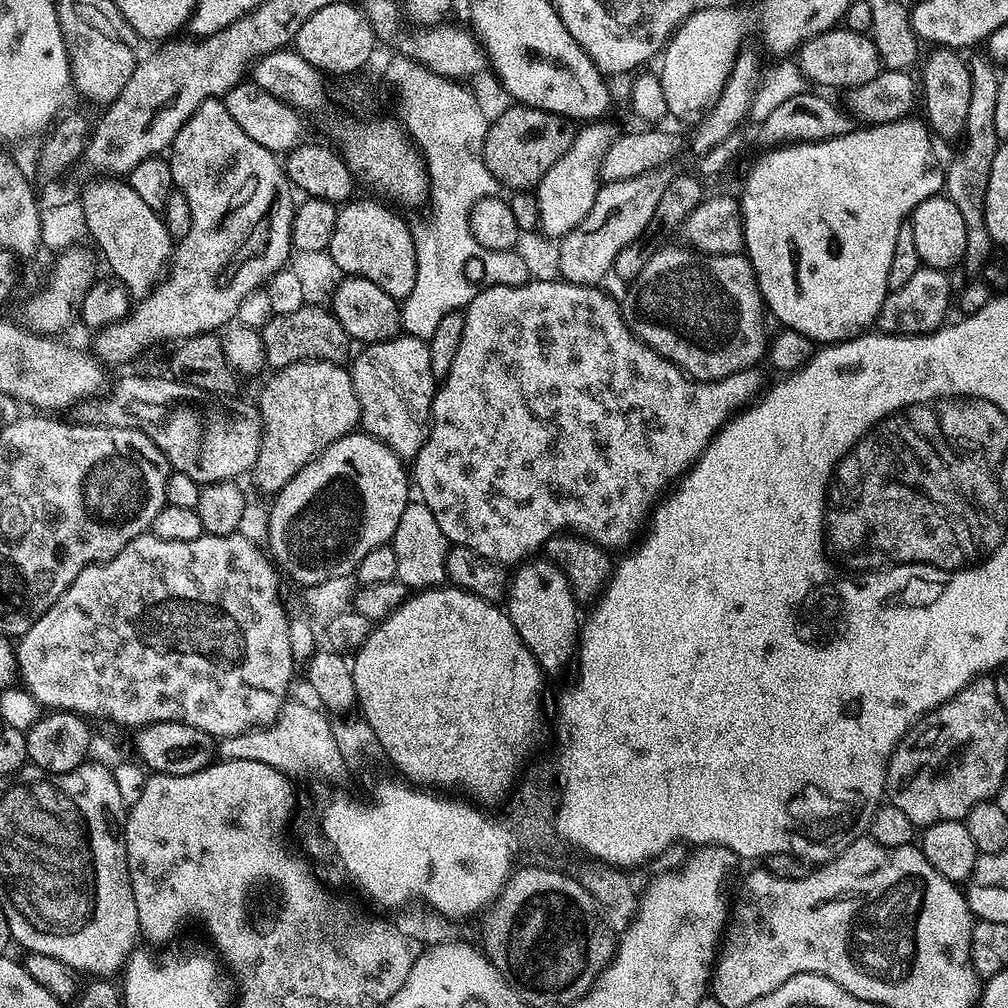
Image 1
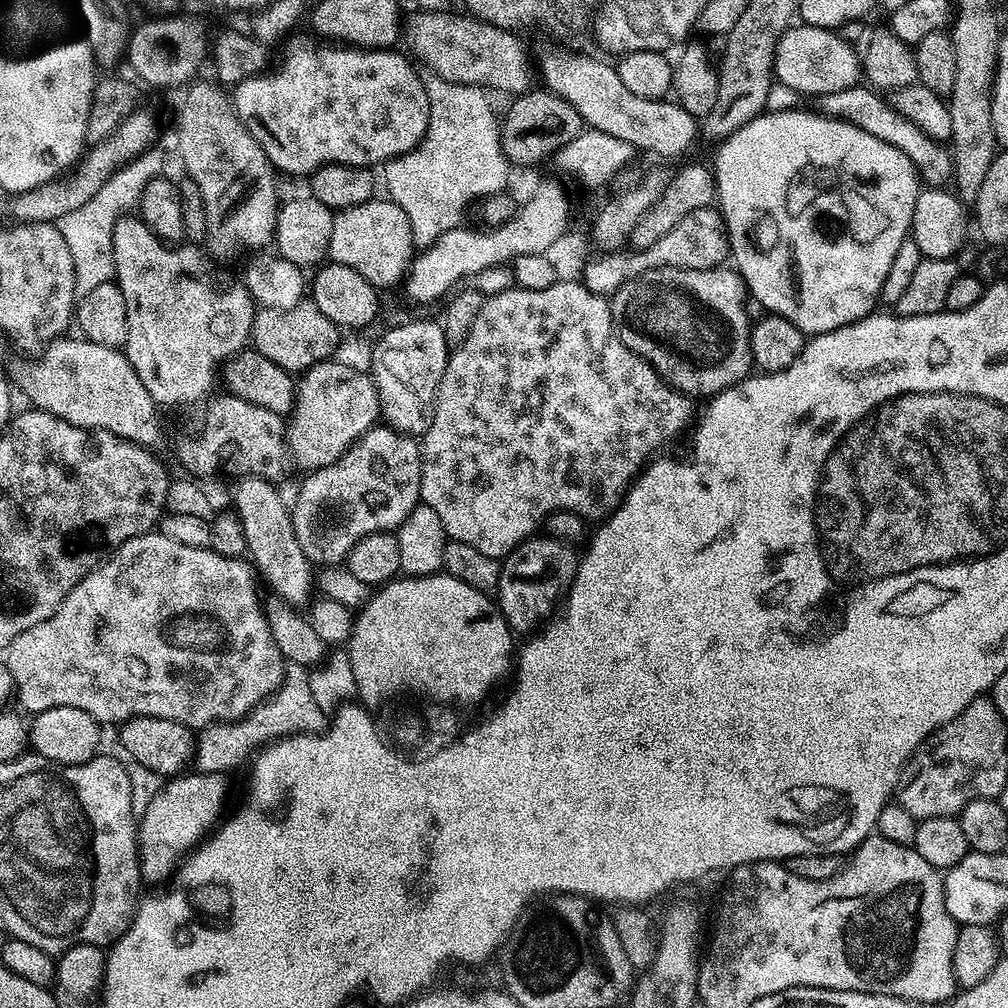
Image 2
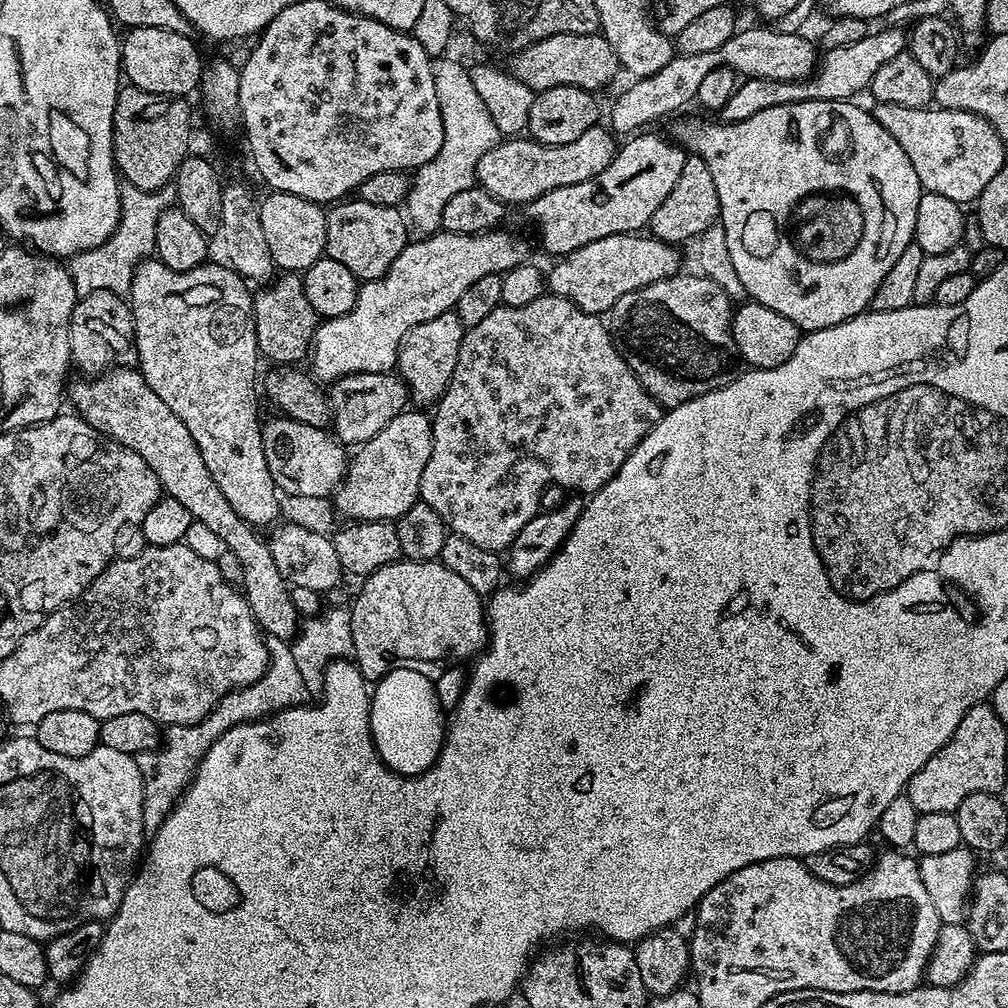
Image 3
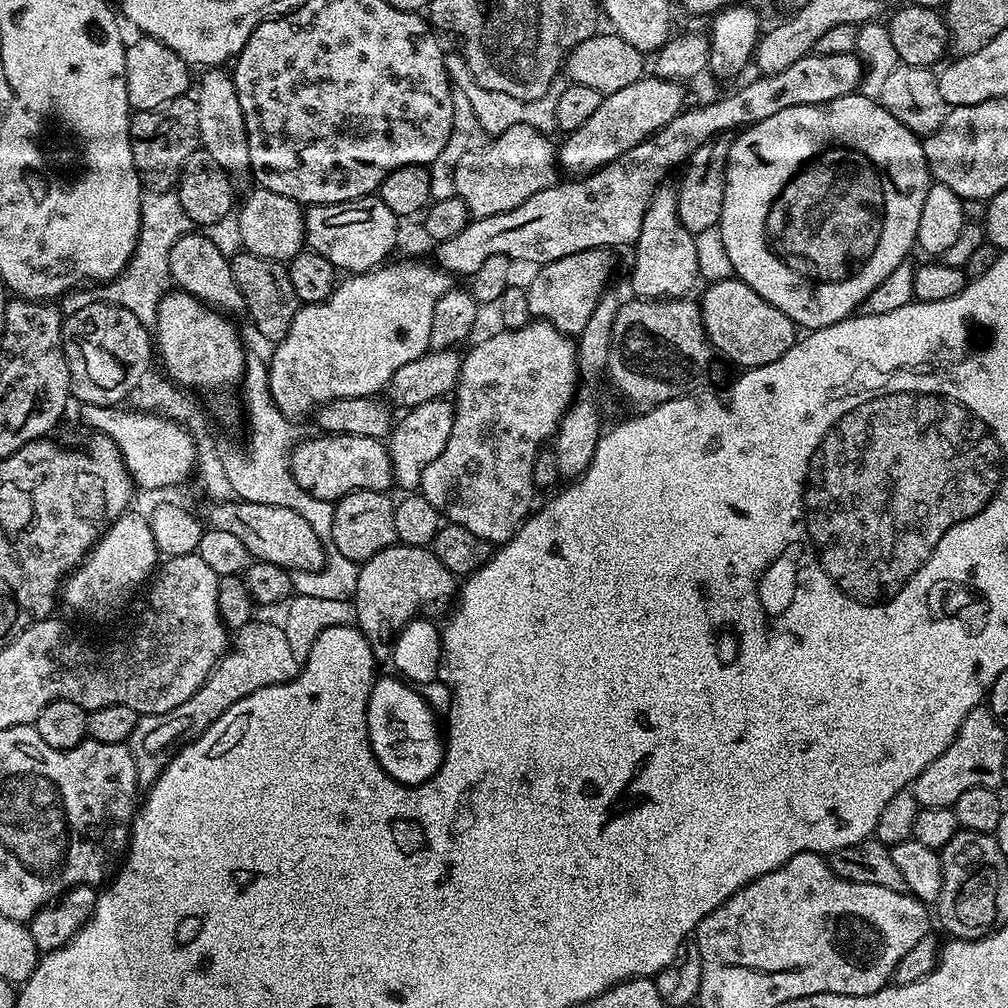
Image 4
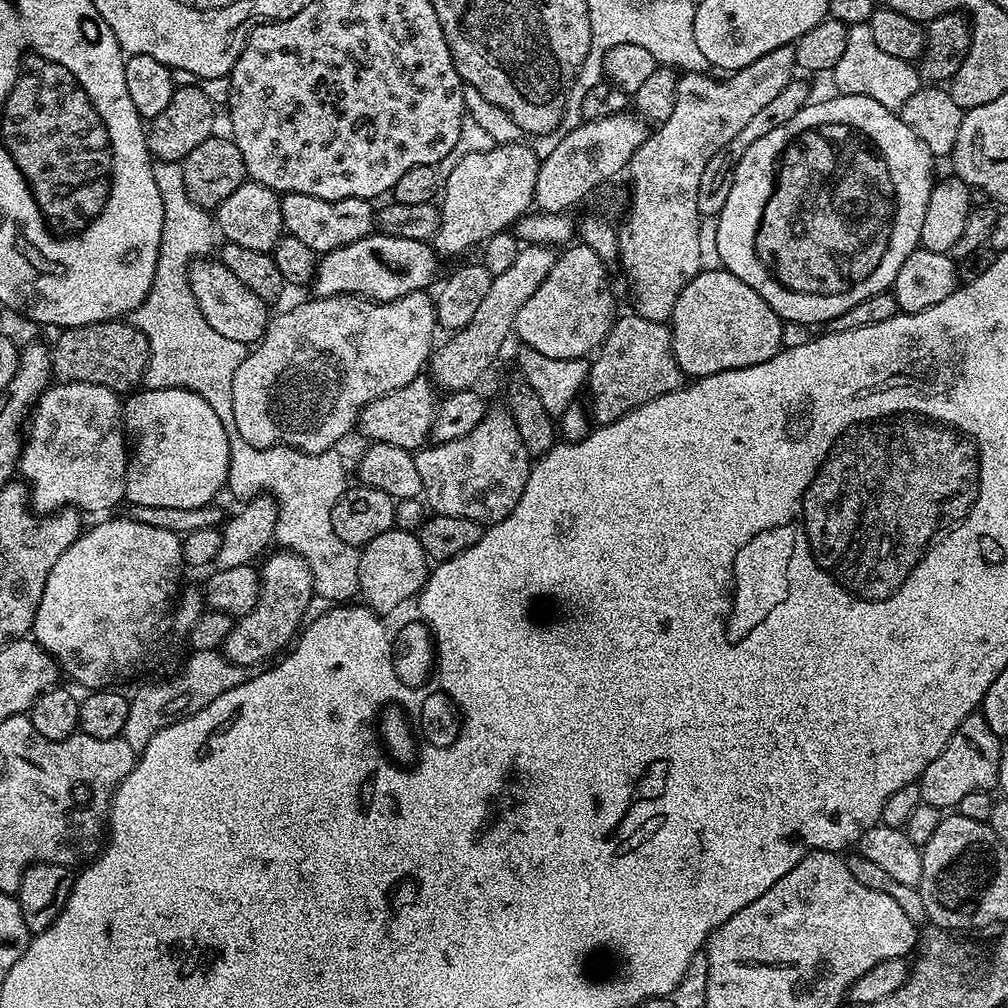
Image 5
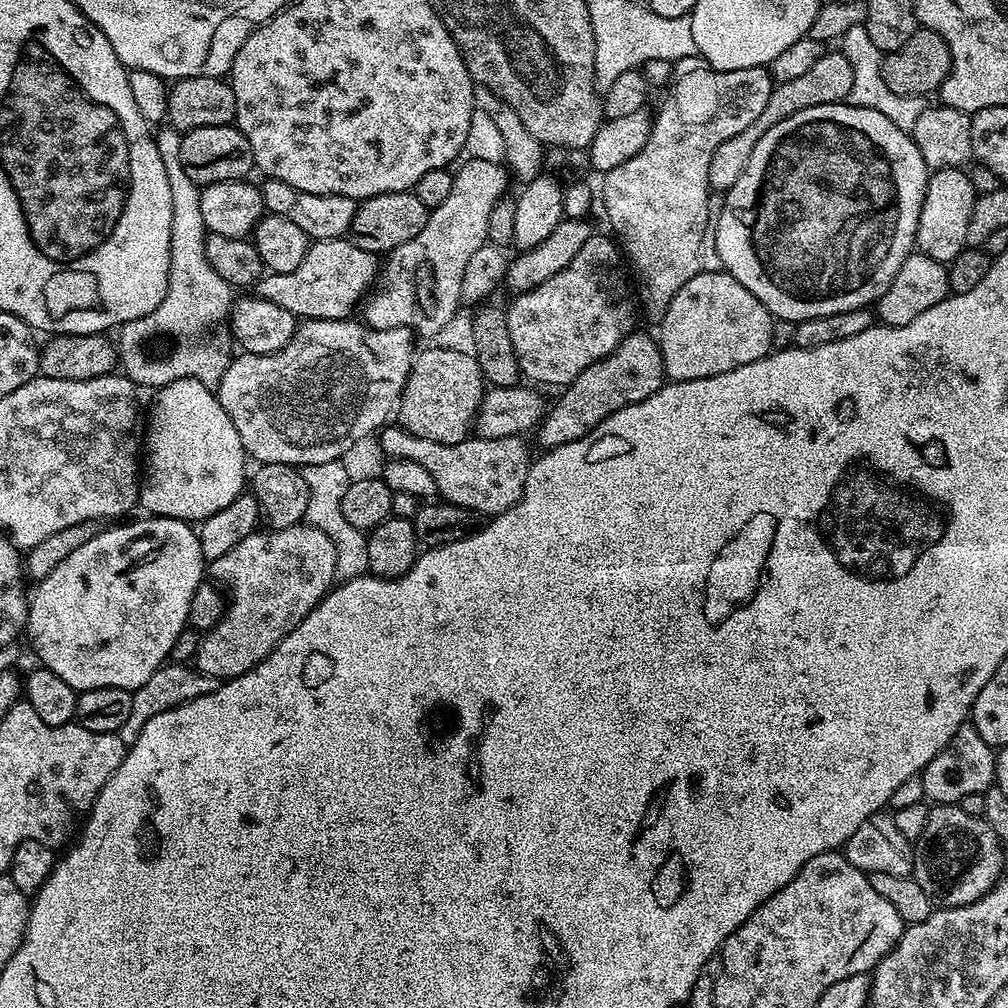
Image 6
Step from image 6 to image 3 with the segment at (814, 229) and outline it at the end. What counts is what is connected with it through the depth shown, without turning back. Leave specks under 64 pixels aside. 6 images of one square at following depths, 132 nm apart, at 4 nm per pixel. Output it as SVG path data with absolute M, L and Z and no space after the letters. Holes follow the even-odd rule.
M807 100L793 104L775 104L770 106L770 110L758 110L758 114L737 124L711 124L708 120L671 121L671 139L689 153L704 159L714 178L714 186L718 186L718 222L726 230L726 246L730 246L730 258L734 261L734 271L738 273L742 286L755 303L770 306L770 310L790 318L790 322L797 324L805 333L838 326L865 311L871 305L882 278L886 278L886 270L894 266L898 254L902 254L902 250L913 243L916 235L918 202L922 195L918 174L914 174L914 166L910 166L910 158L906 158L902 146L898 146L898 142L873 118L867 107L859 108L858 105L859 103L847 100Z

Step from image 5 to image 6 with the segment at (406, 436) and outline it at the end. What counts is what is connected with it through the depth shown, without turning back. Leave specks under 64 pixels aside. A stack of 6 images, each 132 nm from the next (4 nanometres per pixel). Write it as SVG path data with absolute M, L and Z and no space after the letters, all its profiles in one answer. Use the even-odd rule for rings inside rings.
M424 348L412 357L412 373L400 395L398 416L399 427L418 438L430 438L443 444L457 444L469 439L476 422L476 411L486 391L486 383L479 363L471 351L463 352L460 348Z

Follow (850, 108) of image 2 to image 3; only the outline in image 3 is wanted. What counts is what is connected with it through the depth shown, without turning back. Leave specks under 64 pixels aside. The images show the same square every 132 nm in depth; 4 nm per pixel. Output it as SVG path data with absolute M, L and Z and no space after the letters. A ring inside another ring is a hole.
M894 102L876 104L871 109L876 121L902 146L906 158L910 158L910 166L914 166L914 174L918 174L918 182L924 192L942 194L942 198L950 198L950 202L958 202L962 206L971 205L980 199L982 190L990 183L990 178L1002 170L1006 162L1006 146L996 132L996 127L984 116L976 112L963 112L949 108L911 108L910 106L894 106Z

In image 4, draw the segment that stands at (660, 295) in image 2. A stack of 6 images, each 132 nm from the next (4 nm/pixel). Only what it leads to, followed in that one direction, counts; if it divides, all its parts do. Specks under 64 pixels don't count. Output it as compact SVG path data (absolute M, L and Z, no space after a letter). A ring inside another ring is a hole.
M632 298L621 303L618 310L618 318L614 318L614 326L612 327L612 341L610 342L610 354L608 355L608 367L606 369L607 379L612 379L612 384L629 400L632 404L637 404L637 409L651 410L660 404L665 404L671 400L676 400L679 396L691 396L699 393L700 388L708 380L708 371L712 368L712 356L714 357L714 349L708 342L708 335L704 333L704 323L702 322L702 314L700 313L700 305L692 298L673 298L670 300L642 300Z

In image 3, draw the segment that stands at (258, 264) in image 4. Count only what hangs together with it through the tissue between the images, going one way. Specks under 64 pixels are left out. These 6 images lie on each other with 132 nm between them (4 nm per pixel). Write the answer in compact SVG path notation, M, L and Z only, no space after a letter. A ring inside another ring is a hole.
M284 272L278 276L265 283L261 287L265 288L252 297L256 347L263 359L265 356L266 359L273 360L273 365L296 366L301 363L299 360L303 356L305 359L309 355L318 317L314 306L310 306L310 298L306 298L303 279L294 272Z

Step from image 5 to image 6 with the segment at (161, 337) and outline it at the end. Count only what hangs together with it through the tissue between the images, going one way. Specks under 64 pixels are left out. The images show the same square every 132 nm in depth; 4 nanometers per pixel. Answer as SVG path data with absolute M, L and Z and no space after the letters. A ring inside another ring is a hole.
M171 126L161 127L160 130L160 133L155 133L154 139L156 155L162 158L162 166L166 166L166 178L163 183L170 190L170 270L164 285L164 297L162 302L158 302L155 310L142 318L119 325L118 364L123 375L141 389L159 390L170 382L178 382L178 378L194 378L202 382L202 386L216 390L220 387L222 374L228 369L229 353L224 353L212 344L196 344L196 339L211 324L216 323L220 316L229 315L234 302L234 289L220 277L214 266L210 266L210 262L206 262L206 229L202 222L201 185L190 182L186 170L182 170L181 133ZM155 336L173 336L176 339L176 349L169 354L168 360L151 360L144 353L144 343Z

